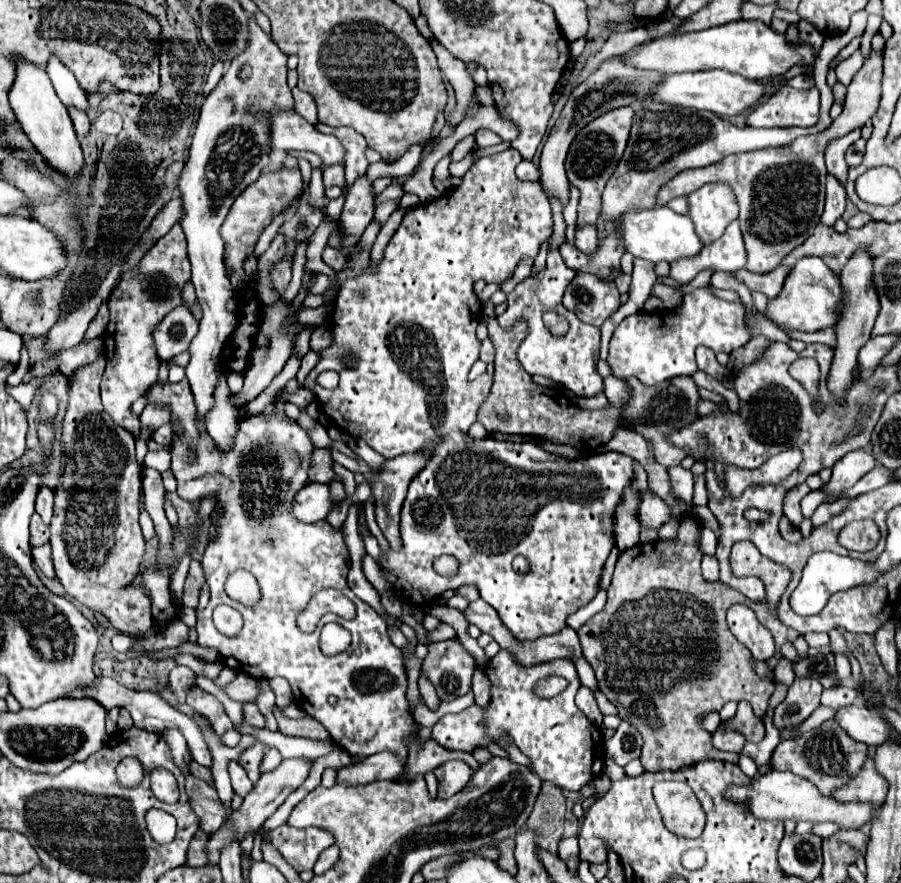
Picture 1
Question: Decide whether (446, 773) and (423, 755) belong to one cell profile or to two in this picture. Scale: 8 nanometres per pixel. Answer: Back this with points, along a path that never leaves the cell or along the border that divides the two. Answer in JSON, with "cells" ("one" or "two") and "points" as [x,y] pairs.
{"cells":"two","points":[[434,771],[435,768],[438,768],[441,764],[443,764],[443,762],[448,762],[449,760],[456,759],[465,761],[474,771]]}

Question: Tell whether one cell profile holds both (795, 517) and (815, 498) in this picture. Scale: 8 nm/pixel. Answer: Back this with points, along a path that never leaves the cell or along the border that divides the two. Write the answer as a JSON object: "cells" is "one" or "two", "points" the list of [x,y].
{"cells":"two","points":[[804,519],[801,512],[801,500],[803,500],[803,498],[807,496],[807,494],[809,494],[809,492],[811,491]]}

